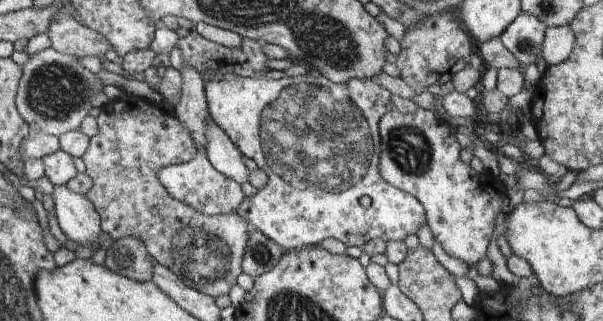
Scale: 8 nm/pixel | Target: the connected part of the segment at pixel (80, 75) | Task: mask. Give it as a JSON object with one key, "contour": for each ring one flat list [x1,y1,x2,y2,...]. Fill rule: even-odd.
{"contour":[[52,47,30,55,20,67,23,73,17,90,16,104,18,112,23,115,32,131,42,131,46,134,78,131,82,120,92,110,92,96,102,92,105,87,94,73,82,65,76,55,61,53]]}

